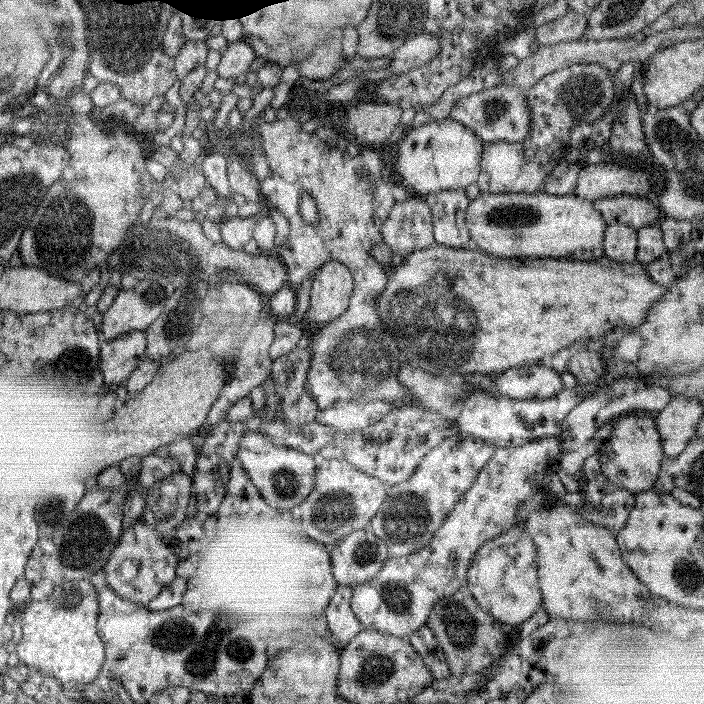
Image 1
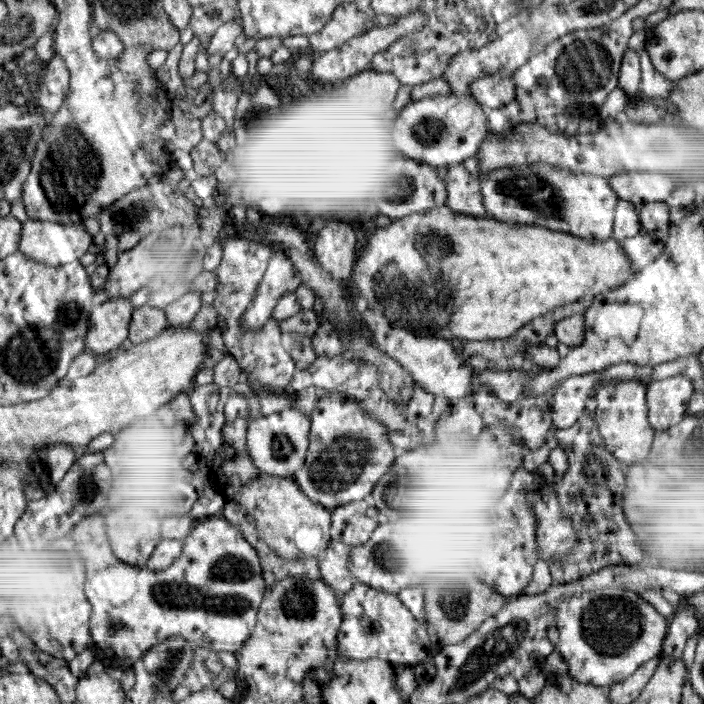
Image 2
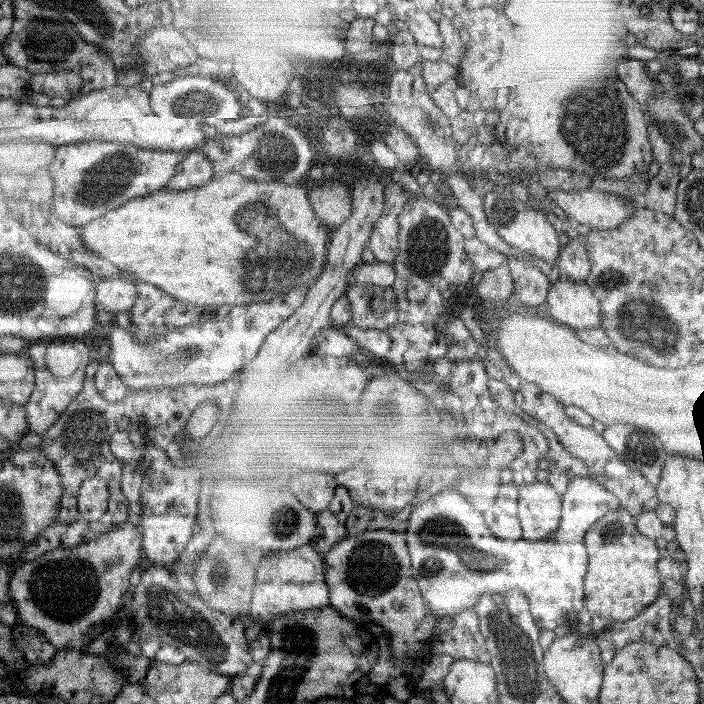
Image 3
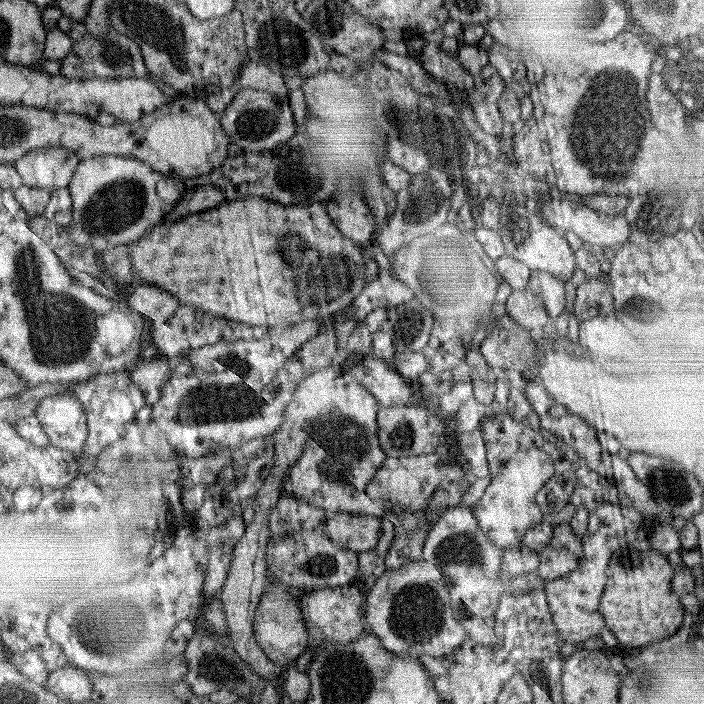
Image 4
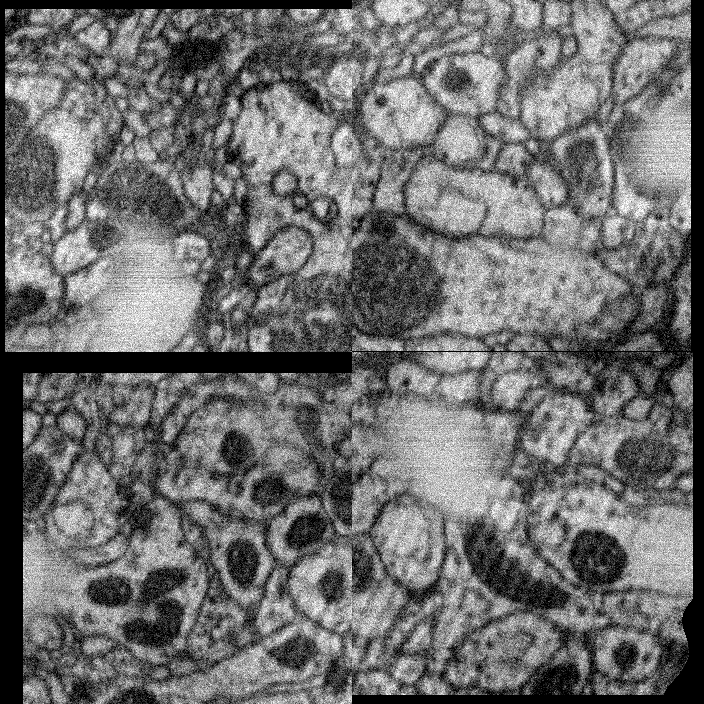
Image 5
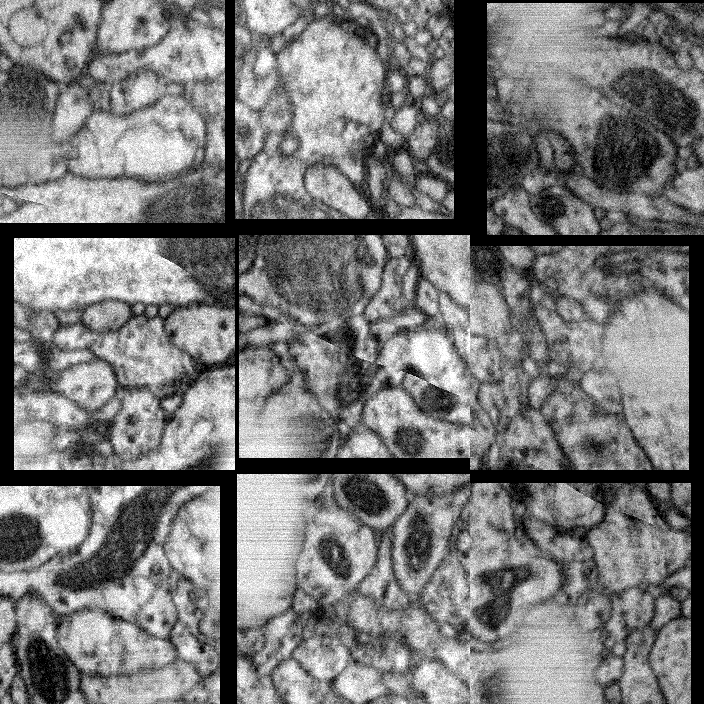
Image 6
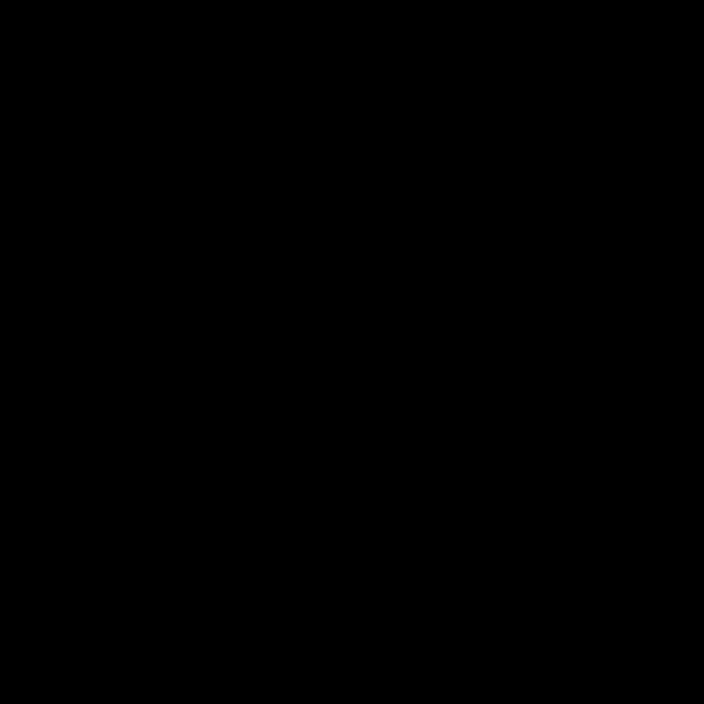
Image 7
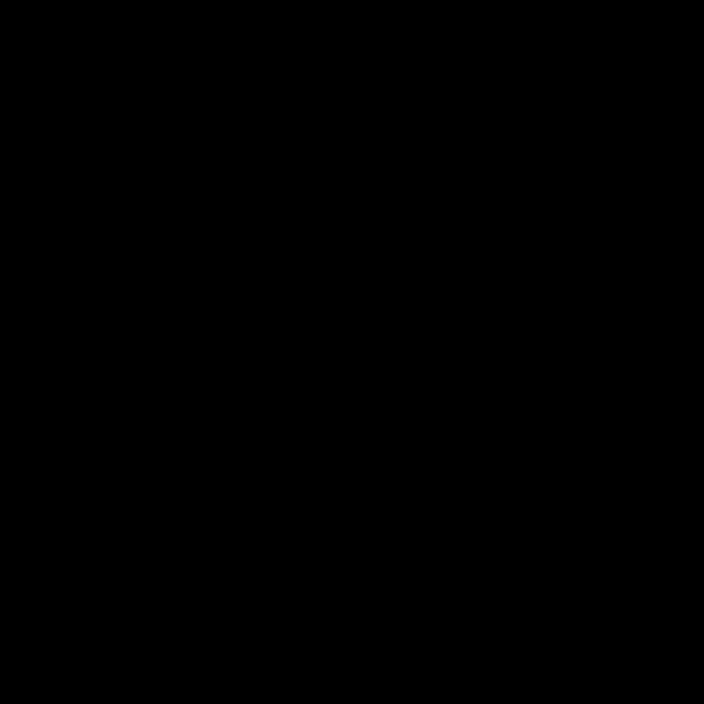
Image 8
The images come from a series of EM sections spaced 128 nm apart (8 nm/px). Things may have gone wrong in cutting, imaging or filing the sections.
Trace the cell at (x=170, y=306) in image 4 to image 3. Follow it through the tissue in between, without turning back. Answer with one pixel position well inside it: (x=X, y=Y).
(x=118, y=296)

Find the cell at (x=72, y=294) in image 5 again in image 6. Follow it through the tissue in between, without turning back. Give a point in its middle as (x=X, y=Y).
(x=513, y=208)

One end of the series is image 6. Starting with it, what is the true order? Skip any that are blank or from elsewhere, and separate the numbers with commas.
6, 5, 1, 2, 3, 4

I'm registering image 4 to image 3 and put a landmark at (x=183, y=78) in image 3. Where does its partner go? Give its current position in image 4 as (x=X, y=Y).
(x=246, y=93)

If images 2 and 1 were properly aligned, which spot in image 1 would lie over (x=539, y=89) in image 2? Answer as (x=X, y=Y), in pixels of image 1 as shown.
(x=533, y=120)

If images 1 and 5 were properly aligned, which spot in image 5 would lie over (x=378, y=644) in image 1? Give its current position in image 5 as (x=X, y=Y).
(x=311, y=620)

